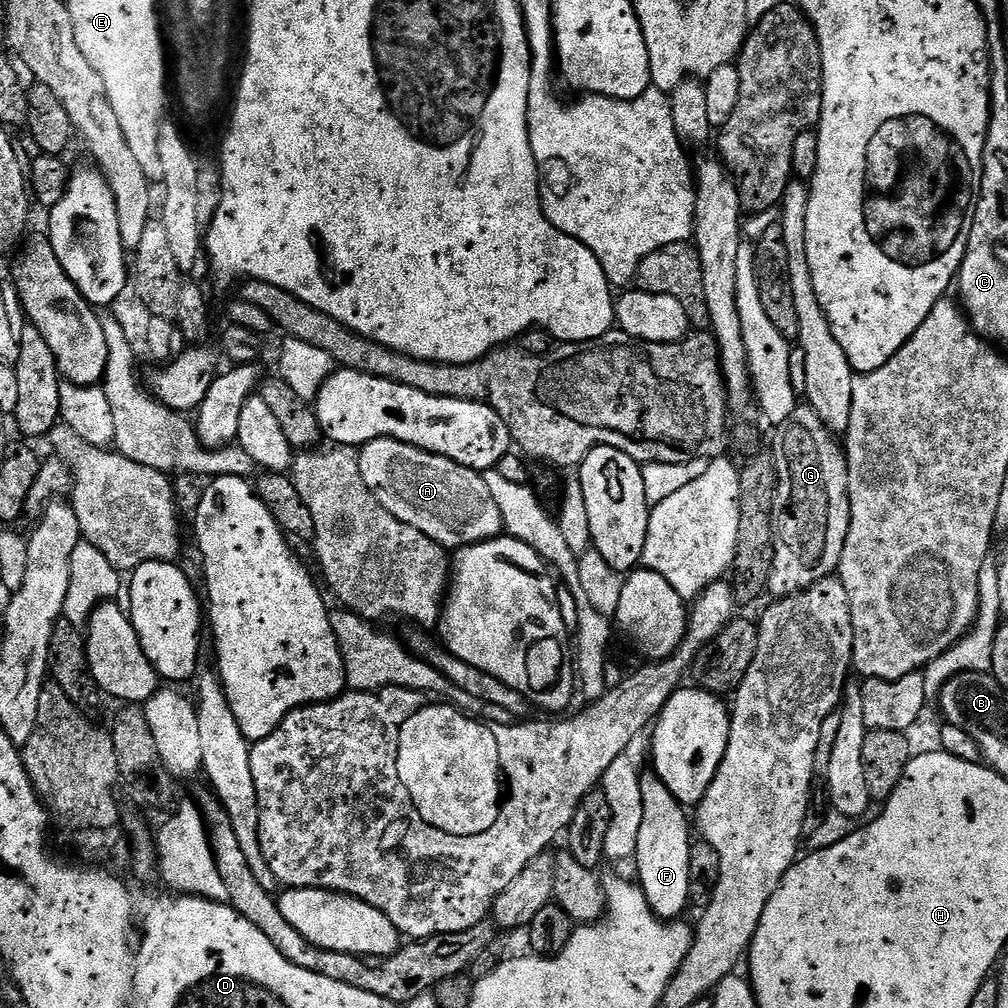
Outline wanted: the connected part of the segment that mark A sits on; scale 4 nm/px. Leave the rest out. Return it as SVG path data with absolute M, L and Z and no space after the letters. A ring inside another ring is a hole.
M378 438L359 449L362 478L372 493L402 522L422 530L449 550L483 540L494 540L504 532L504 519L486 486L483 475L463 468L445 456L430 454L418 446L394 438Z

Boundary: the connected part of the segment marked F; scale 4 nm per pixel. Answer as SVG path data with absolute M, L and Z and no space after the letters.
M648 770L641 775L640 785L642 786L642 827L640 833L638 833L638 846L636 847L636 855L634 857L634 865L636 864L636 872L640 877L638 877L638 883L640 889L646 894L646 900L650 902L650 906L654 910L656 916L660 917L661 920L665 922L671 922L677 918L683 917L685 914L684 907L689 907L690 904L690 850L694 843L694 828L690 823L690 816L686 813L685 805L678 802L678 798L674 798L674 794L670 794L670 790L666 790L666 786L660 781L656 776L655 771Z

